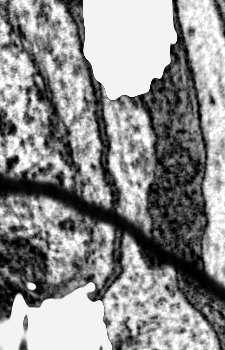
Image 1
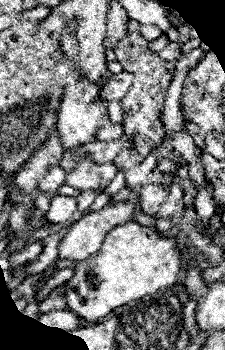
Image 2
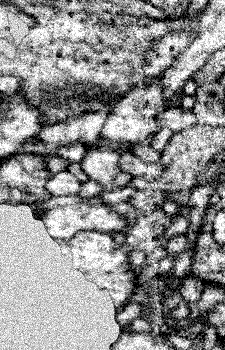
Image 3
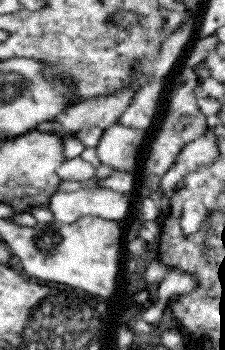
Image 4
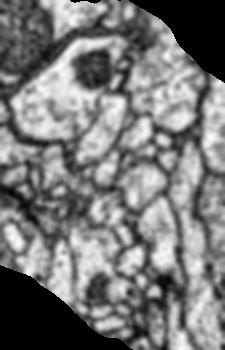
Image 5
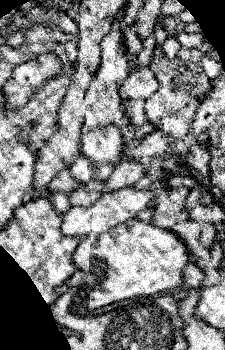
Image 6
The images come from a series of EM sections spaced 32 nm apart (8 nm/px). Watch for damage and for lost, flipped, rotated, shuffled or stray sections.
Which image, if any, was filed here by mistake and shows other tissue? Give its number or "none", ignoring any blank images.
1

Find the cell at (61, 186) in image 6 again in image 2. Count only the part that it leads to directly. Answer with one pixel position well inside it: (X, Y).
(54, 178)

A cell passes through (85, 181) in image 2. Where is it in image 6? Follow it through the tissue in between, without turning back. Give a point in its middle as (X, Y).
(103, 146)

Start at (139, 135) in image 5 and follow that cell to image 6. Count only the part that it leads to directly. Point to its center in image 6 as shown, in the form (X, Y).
(80, 221)

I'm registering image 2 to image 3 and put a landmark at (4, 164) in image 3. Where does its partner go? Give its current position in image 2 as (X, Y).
(3, 224)

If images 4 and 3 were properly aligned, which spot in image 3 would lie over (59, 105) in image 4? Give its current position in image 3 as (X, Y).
(43, 120)

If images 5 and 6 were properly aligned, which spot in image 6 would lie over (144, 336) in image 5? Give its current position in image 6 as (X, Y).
(164, 14)

